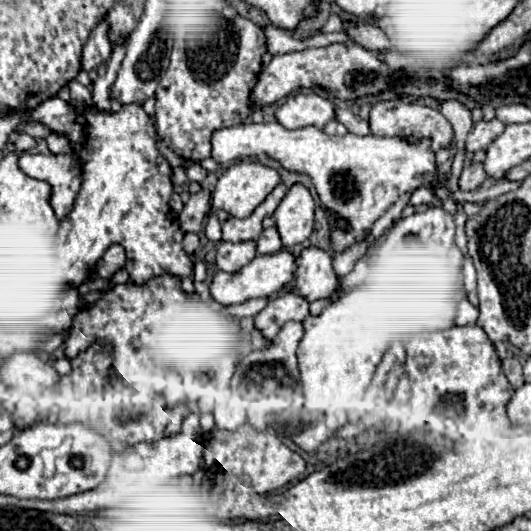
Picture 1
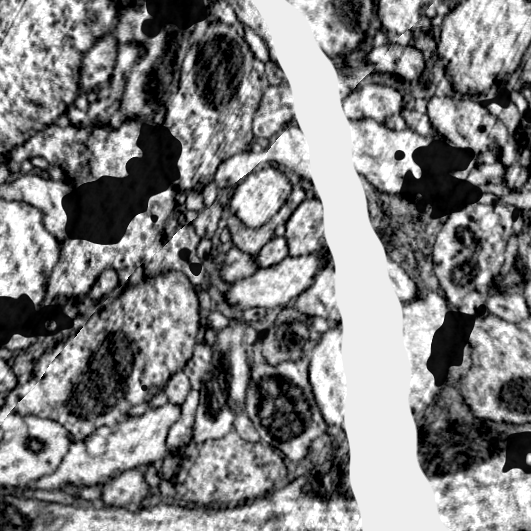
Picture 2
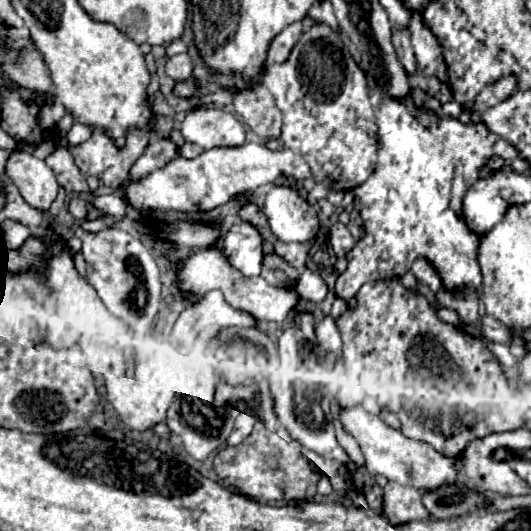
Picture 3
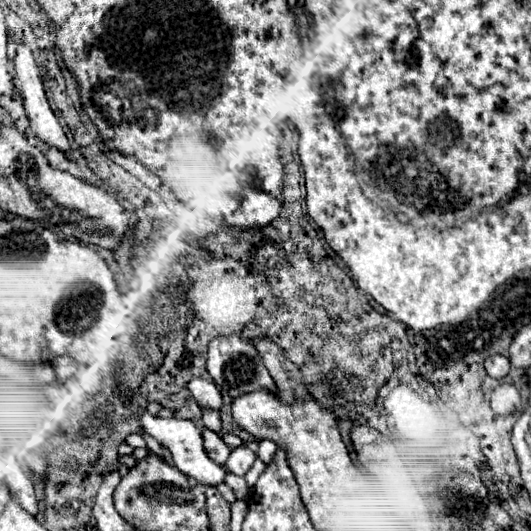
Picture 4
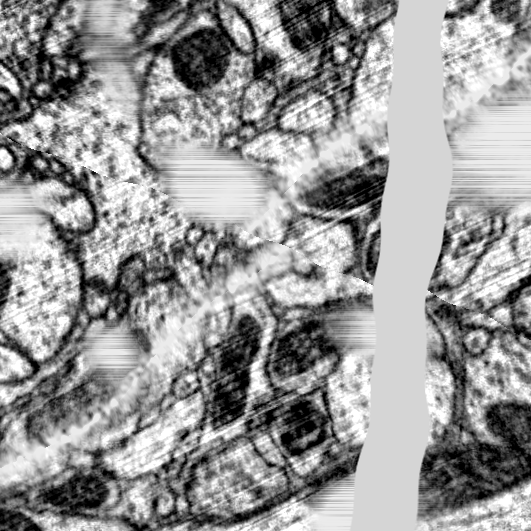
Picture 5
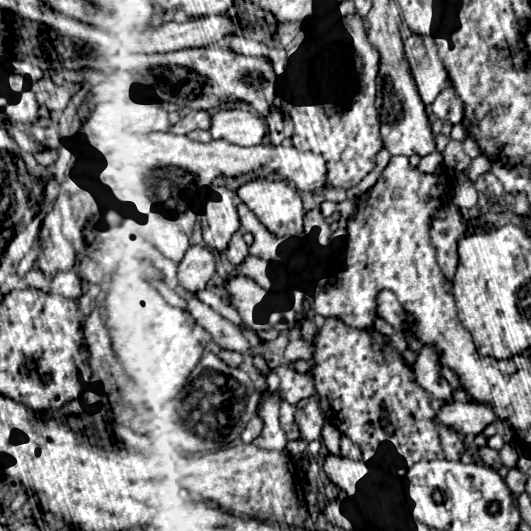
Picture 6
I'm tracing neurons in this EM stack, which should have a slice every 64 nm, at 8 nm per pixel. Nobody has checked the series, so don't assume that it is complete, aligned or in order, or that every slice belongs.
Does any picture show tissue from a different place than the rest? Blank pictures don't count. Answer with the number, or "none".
4

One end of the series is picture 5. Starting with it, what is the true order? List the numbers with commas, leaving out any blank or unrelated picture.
5, 3, 2, 1, 6

